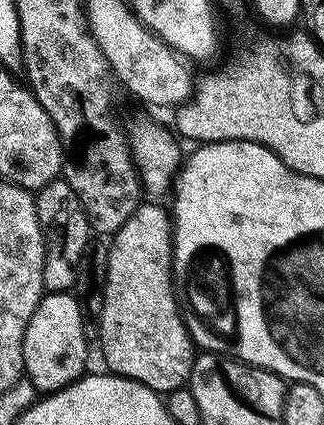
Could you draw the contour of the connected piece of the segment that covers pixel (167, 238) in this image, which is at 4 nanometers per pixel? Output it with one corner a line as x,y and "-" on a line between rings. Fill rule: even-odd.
140,204
133,212
133,216
129,216
129,220
125,220
125,224
113,236
115,243
110,243
107,252
107,273
105,281
102,283
103,288
103,311
99,317
99,346
103,350
103,358
107,361
106,369
110,373
117,374
121,378
131,378
134,382
139,382
142,386
148,386
150,390
155,391
160,396
166,396
174,390
184,389
188,385
191,377
191,364
195,361
196,351
191,351
193,347
193,339
187,332
187,326
183,322
180,303
177,301
175,287
171,276
171,235
173,233
173,223
170,213
166,209
163,210
159,206
147,206

